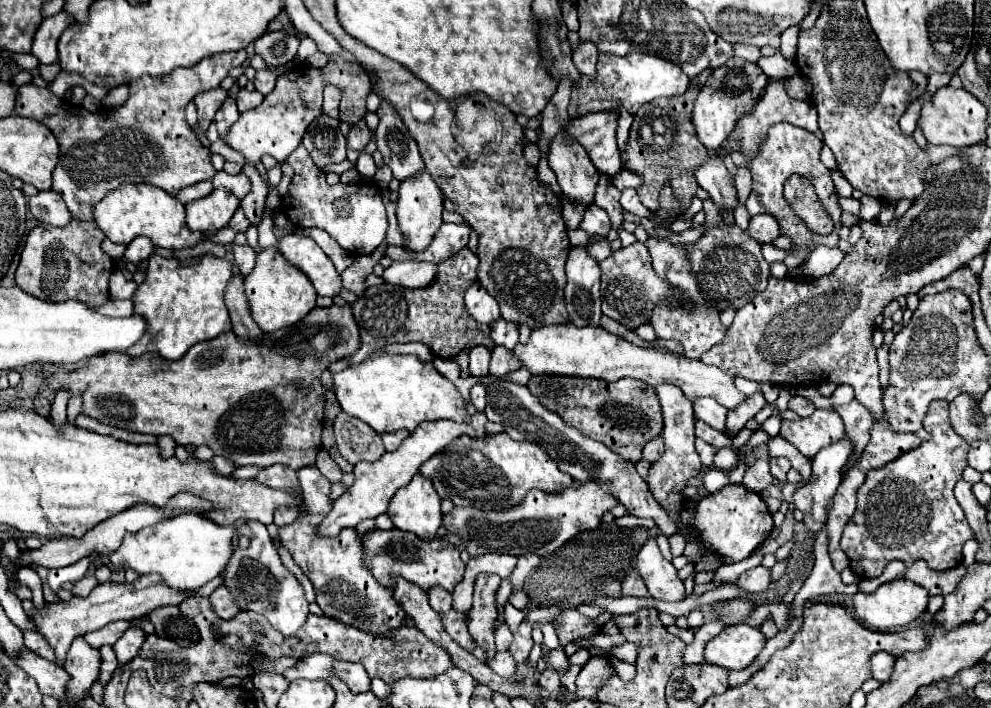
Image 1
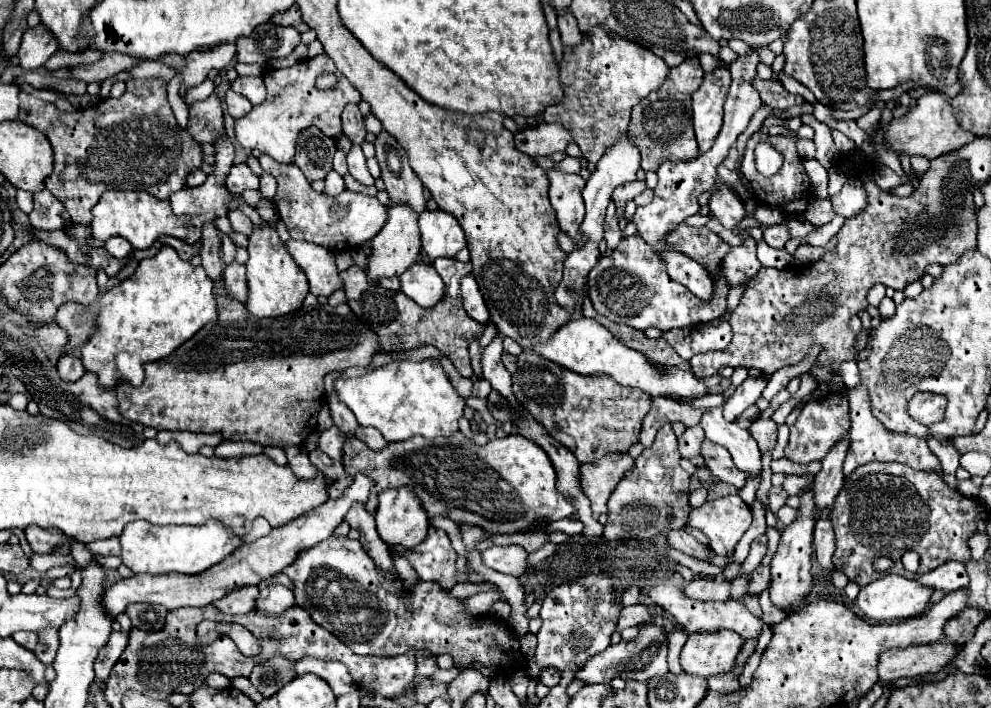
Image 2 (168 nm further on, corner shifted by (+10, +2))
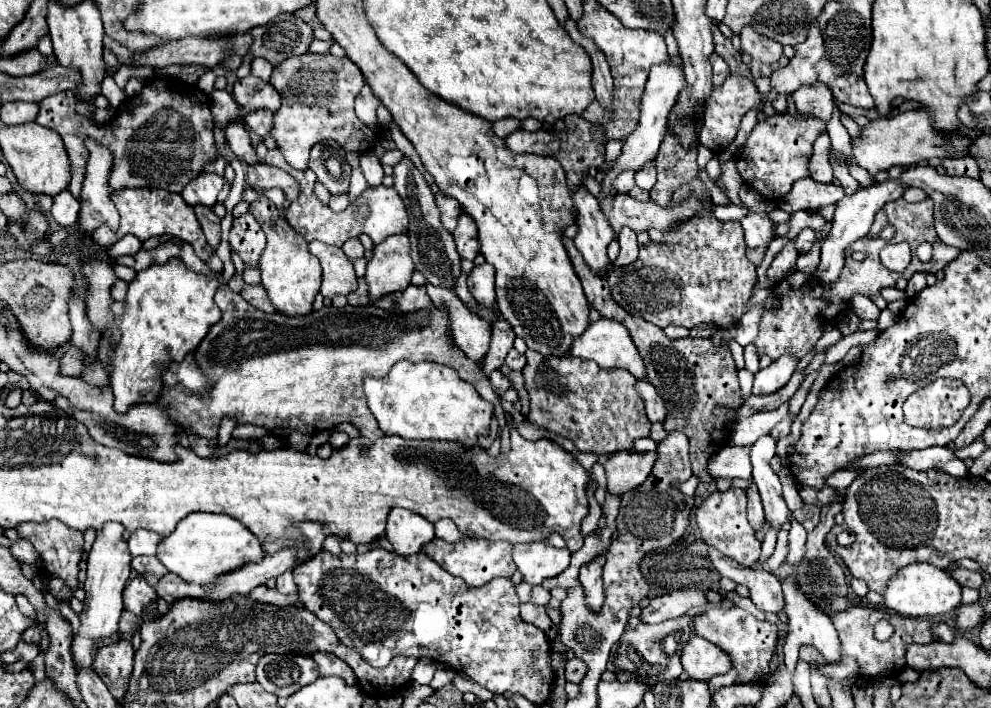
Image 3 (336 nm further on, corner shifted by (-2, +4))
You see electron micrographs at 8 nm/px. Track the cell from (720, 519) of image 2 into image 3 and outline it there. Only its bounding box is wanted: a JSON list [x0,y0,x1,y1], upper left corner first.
[694,489,760,565]

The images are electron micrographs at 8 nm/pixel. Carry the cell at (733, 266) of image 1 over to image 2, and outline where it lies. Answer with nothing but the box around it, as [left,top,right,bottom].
[722,237,760,287]

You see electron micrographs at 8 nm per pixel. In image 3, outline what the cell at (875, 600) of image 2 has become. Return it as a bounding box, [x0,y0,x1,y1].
[882,563,962,617]

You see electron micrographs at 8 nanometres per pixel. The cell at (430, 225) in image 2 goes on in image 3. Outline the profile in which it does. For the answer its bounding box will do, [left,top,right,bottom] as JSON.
[436,193,462,233]

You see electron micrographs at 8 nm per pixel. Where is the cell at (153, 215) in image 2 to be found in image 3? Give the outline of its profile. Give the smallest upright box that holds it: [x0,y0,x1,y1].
[94,189,214,261]

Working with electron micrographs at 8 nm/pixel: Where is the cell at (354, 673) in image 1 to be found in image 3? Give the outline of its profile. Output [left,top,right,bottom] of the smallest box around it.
[312,651,356,685]

